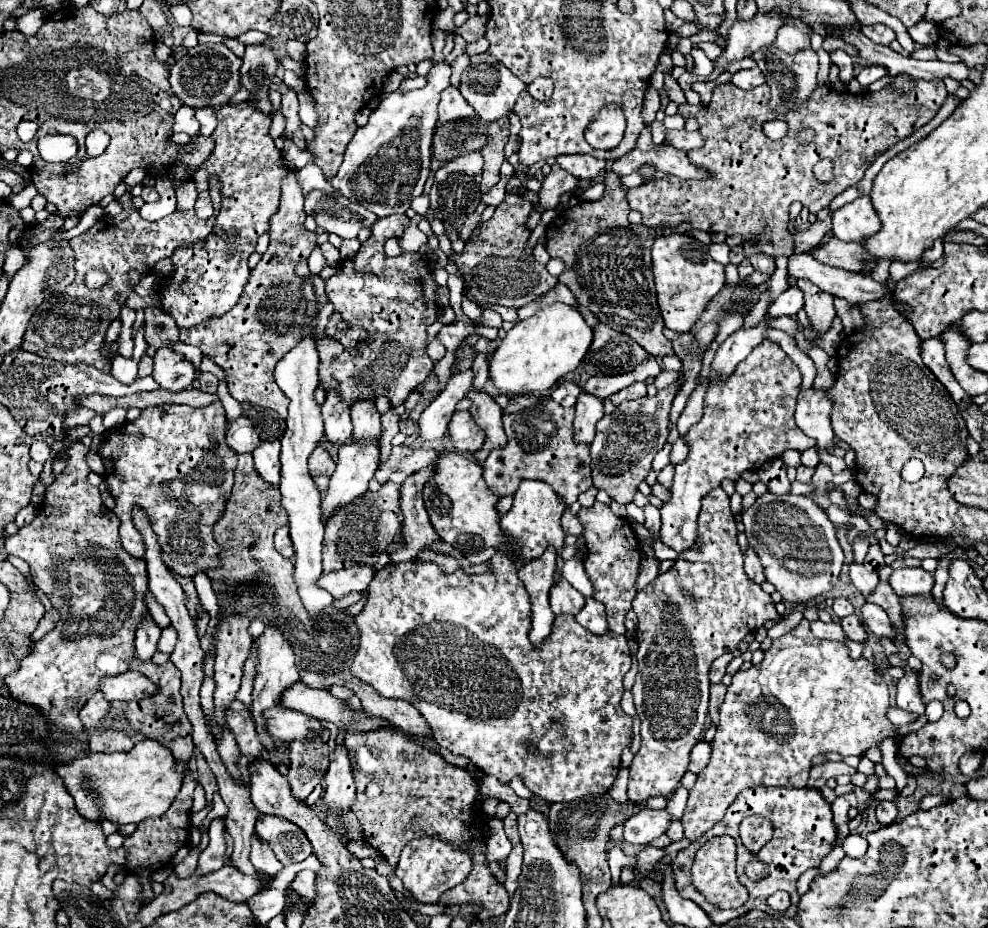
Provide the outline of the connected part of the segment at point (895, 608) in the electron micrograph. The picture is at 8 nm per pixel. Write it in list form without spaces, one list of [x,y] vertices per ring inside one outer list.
[[[882,582],[876,586],[876,590],[866,598],[866,602],[878,604],[894,622],[894,628],[898,630],[898,644],[904,644],[904,622],[902,622],[902,608],[900,608],[900,598],[892,592],[892,586],[888,582]]]

